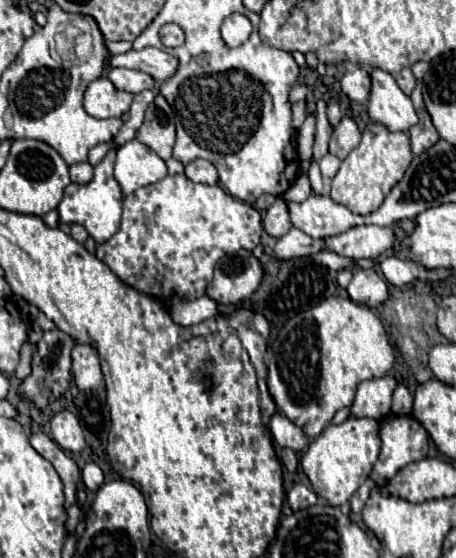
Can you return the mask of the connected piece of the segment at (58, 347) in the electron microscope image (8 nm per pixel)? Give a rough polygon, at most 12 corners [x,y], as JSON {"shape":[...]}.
{"shape":[[44,332],[20,388],[44,408],[68,390],[76,342]]}

